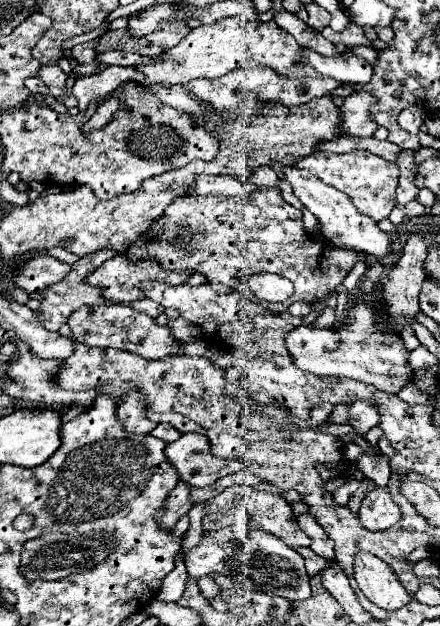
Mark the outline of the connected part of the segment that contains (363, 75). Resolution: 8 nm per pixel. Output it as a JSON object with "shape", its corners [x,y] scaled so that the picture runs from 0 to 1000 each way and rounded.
{"shape":[[[689,77],[686,85],[695,94],[695,104],[714,109],[734,121],[761,125],[780,134],[789,134],[789,131],[798,131],[798,134],[843,131],[848,109],[825,93],[811,93],[798,83],[780,83],[761,93],[739,93],[739,89],[700,77]]]}

